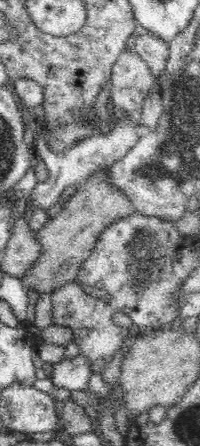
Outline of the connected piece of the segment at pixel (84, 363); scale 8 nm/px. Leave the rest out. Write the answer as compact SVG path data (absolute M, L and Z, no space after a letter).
M79 353L72 359L65 358L53 364L52 383L55 387L64 387L69 391L86 390L89 387L89 377L93 375L91 362L85 355Z

